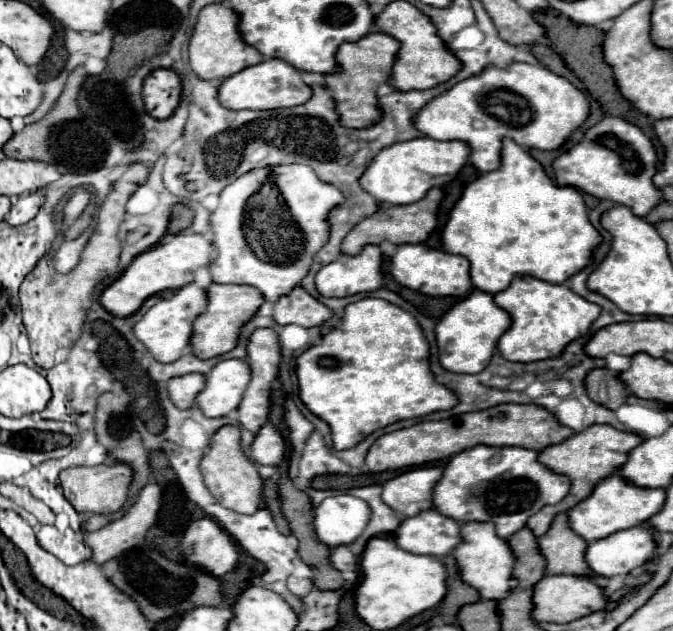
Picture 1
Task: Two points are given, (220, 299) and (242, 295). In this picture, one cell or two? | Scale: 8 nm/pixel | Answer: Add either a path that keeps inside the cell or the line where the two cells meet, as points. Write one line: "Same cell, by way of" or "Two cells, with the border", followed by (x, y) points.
Same cell, by way of (232, 303)

